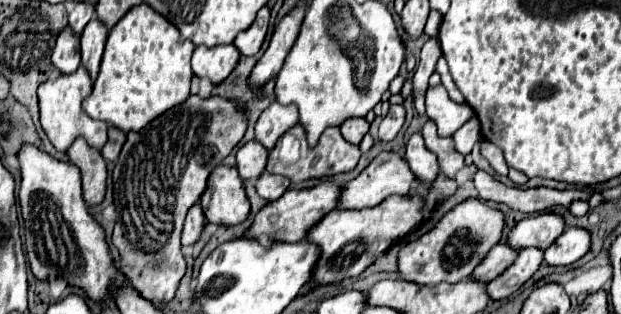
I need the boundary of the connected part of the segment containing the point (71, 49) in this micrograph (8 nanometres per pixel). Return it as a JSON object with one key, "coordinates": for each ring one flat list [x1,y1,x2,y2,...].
{"coordinates":[[64,28,52,50,52,64,62,74,72,74,80,66,80,40,72,34,70,28]]}

